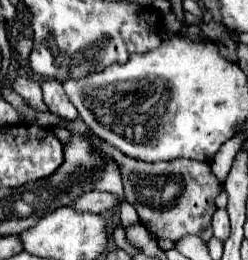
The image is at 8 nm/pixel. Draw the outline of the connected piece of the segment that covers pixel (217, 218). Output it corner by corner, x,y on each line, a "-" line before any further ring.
216,210
212,216
212,228
214,228
214,236
218,240
226,240
230,236
230,220
228,220
228,212
226,210

